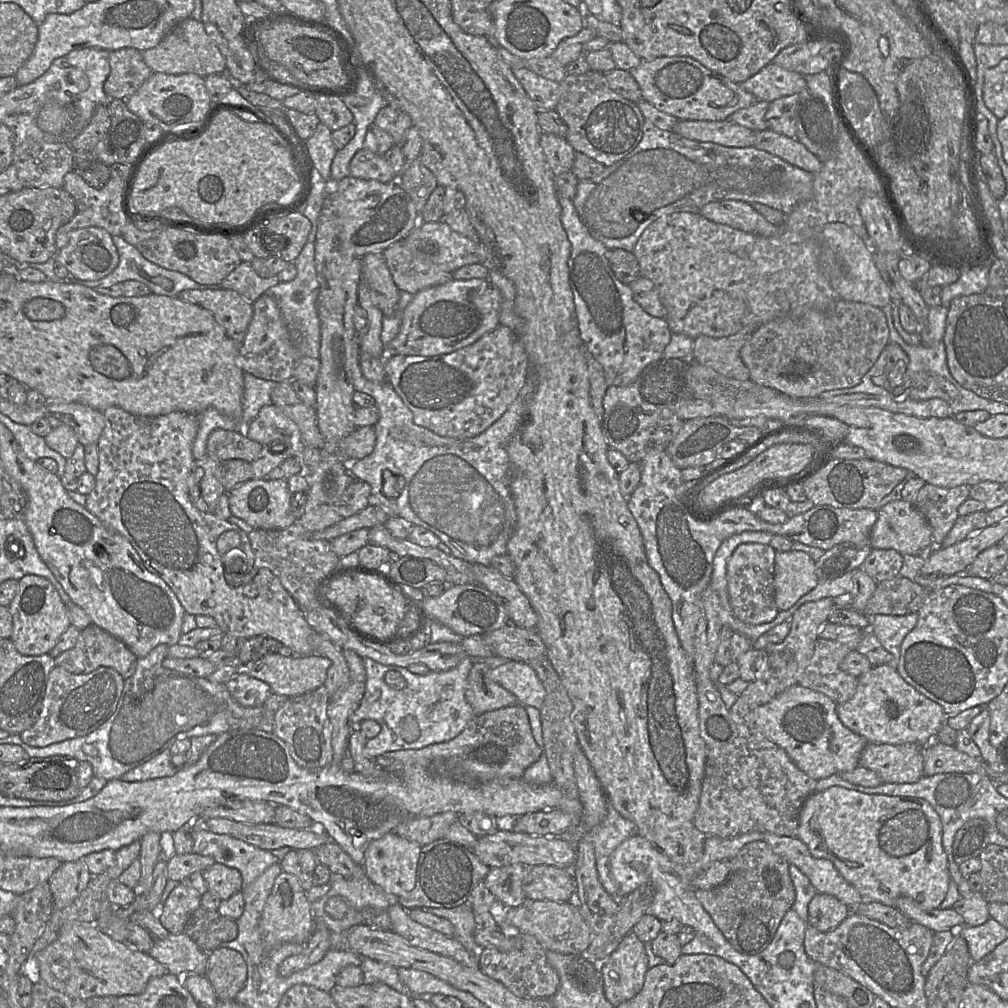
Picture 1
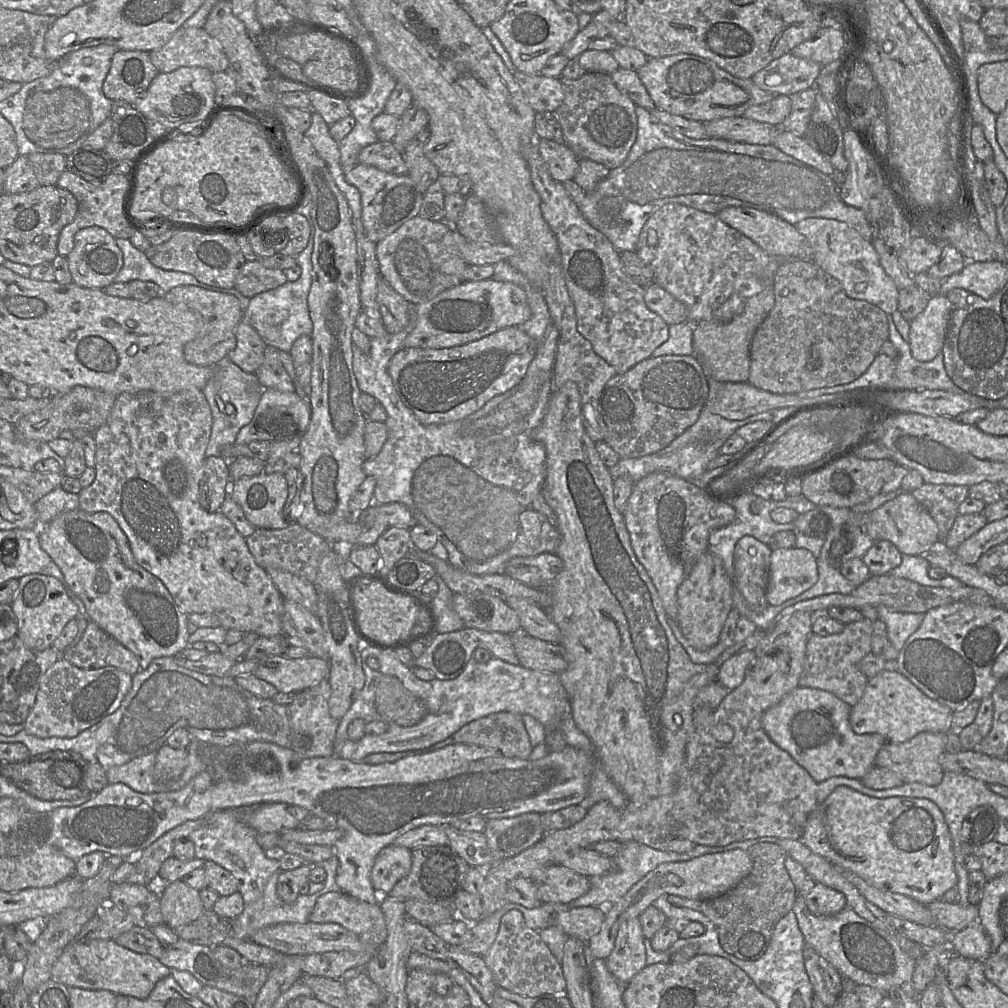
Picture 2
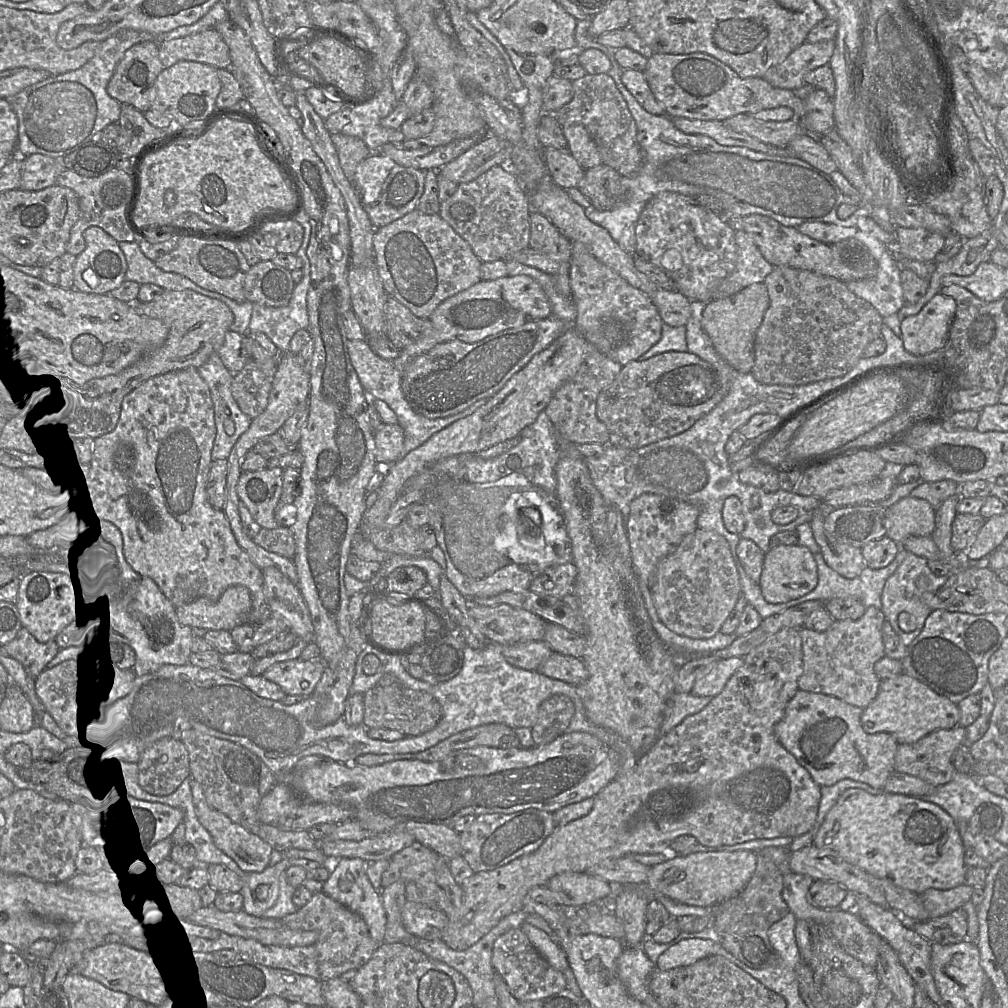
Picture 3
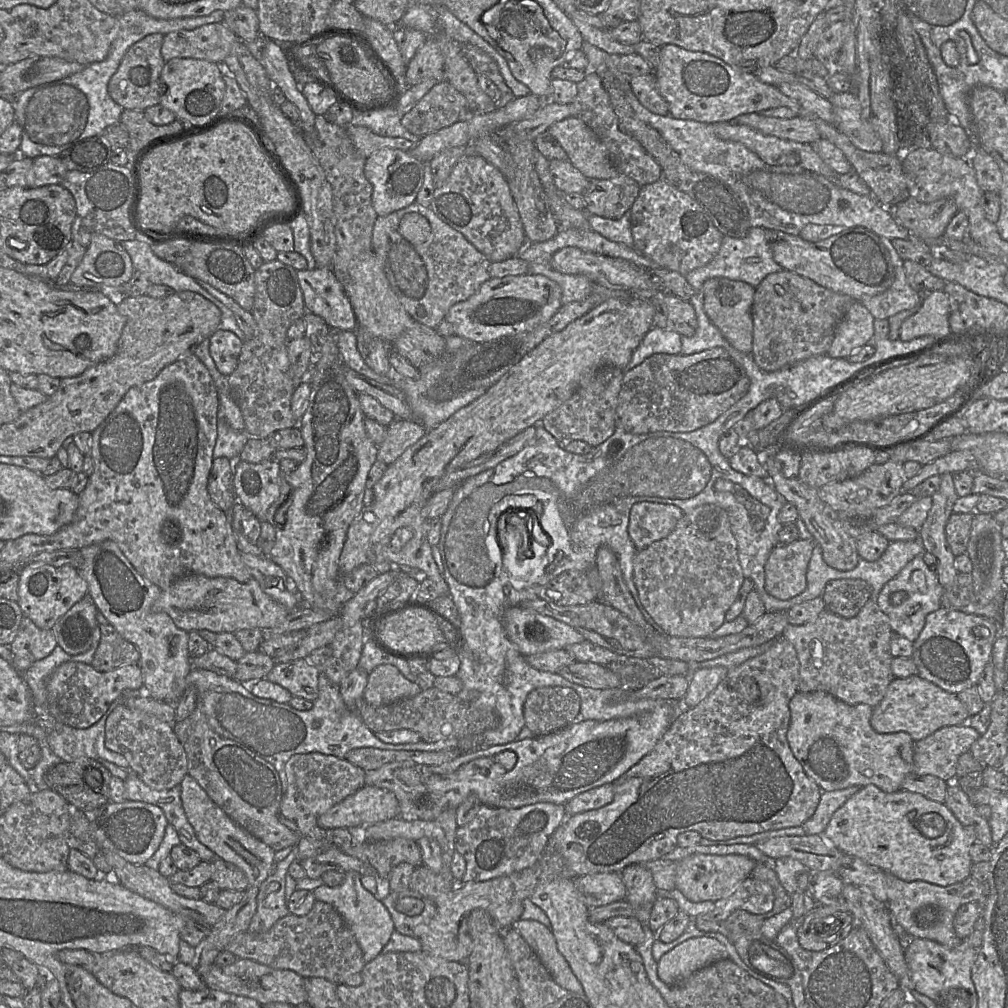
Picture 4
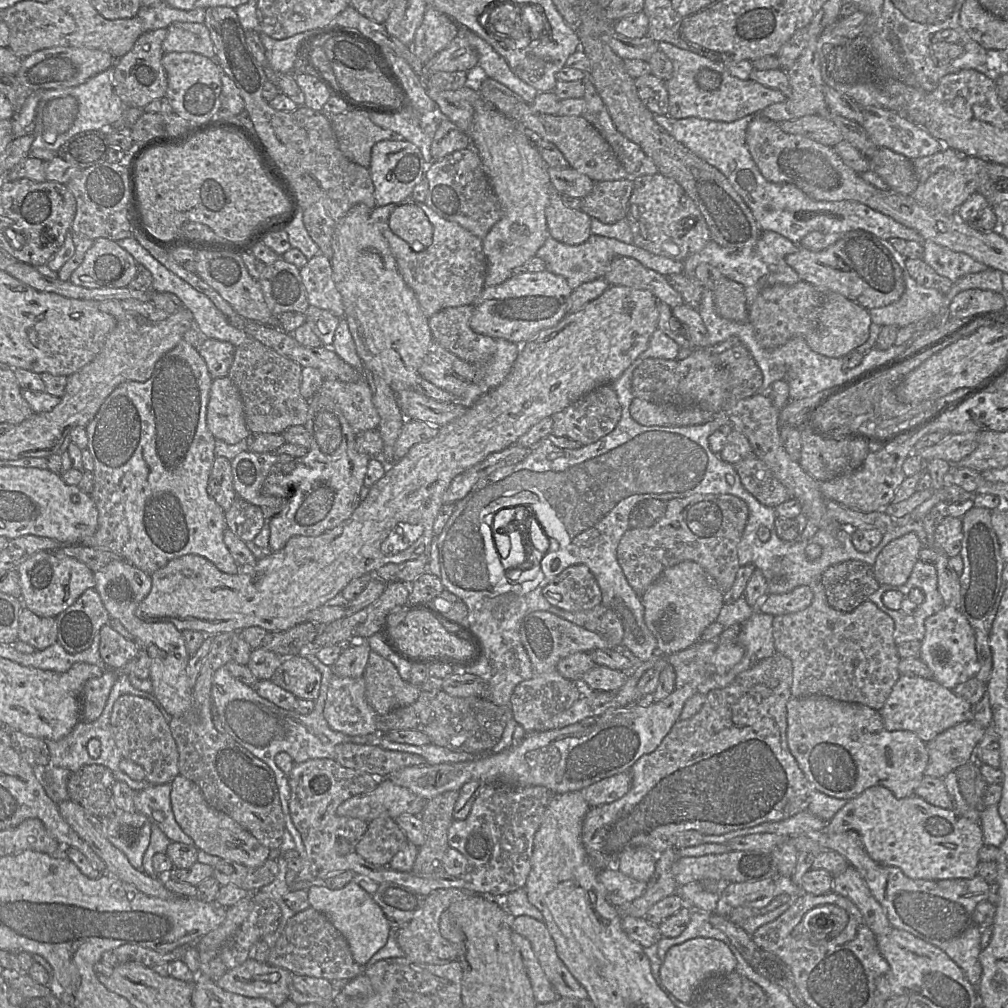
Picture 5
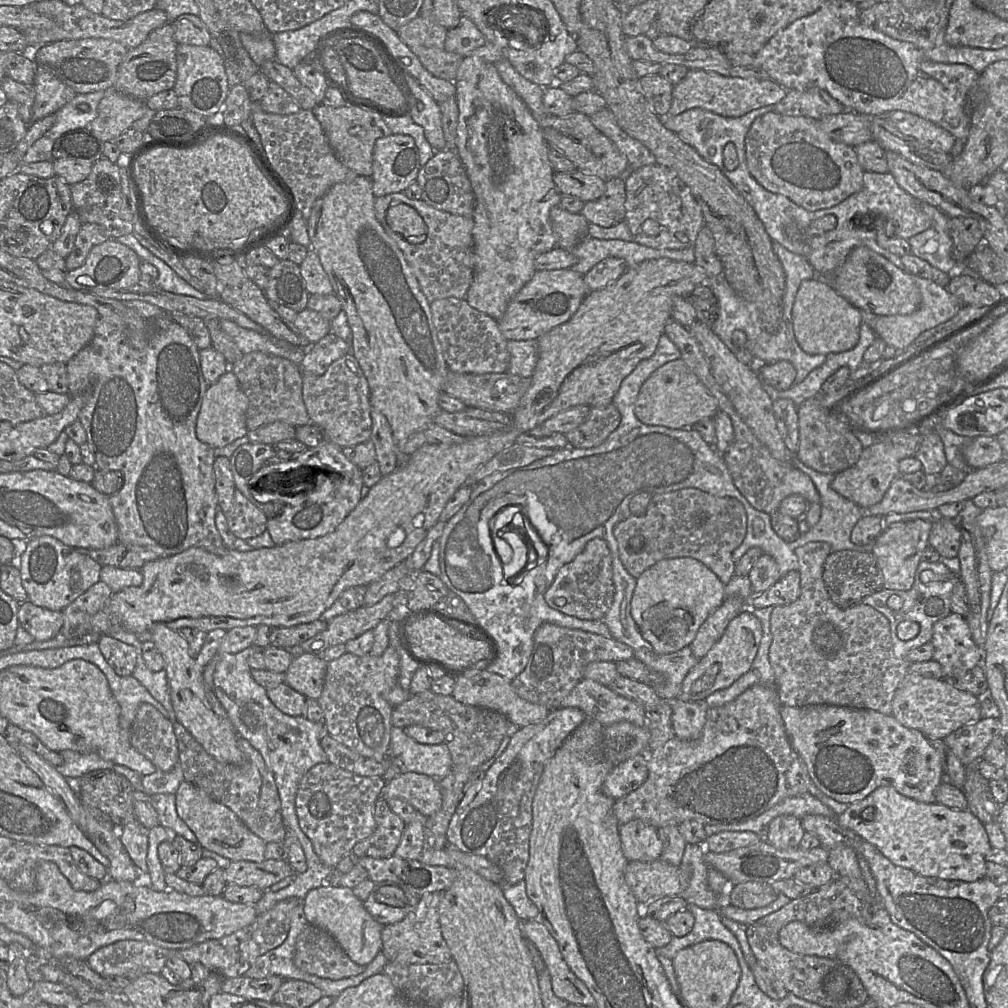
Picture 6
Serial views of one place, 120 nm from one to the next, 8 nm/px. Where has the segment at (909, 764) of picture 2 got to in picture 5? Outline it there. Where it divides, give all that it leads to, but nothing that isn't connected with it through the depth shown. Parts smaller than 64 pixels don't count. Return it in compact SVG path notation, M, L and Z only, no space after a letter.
M973 721L959 723L926 743L929 755L925 775L943 779L975 758L975 750L986 728Z

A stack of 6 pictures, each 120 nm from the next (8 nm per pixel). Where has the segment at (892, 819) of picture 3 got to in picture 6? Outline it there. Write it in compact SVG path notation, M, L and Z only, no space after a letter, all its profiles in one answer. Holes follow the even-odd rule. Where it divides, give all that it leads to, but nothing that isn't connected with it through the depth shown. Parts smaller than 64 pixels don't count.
M880 786L864 799L849 804L842 814L836 816L836 822L843 829L853 831L874 845L893 864L921 876L964 882L974 882L985 877L985 856L992 847L983 823L967 809L954 810L938 803L919 802L900 794L892 786ZM868 806L875 807L873 820L861 818L861 812Z

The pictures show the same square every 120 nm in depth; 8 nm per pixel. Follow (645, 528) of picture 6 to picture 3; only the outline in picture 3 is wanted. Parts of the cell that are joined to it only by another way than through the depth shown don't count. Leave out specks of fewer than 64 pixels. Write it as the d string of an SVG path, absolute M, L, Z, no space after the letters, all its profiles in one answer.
M700 528L686 535L676 549L658 563L650 590L658 617L669 630L692 639L713 637L741 596L739 573L727 540L716 532Z

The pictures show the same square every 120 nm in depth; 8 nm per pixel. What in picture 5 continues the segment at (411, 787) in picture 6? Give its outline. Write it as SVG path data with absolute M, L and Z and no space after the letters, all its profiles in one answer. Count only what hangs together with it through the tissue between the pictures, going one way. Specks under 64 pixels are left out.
M381 778L373 791L355 795L340 804L337 814L367 823L379 817L395 820L402 814L420 816L426 802L408 788L396 785L389 778Z

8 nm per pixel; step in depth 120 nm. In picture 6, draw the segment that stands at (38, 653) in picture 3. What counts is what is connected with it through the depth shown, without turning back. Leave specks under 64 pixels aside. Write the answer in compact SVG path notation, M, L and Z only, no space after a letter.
M27 600L19 605L18 621L34 640L47 641L60 631L63 614L36 606Z

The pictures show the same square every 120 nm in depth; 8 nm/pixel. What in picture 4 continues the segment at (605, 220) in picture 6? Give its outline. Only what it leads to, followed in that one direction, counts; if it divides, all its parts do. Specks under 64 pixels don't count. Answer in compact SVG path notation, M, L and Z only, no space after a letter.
M622 174L612 179L591 179L587 189L582 194L586 202L585 212L588 215L619 219L631 209L640 189L641 186L638 182Z

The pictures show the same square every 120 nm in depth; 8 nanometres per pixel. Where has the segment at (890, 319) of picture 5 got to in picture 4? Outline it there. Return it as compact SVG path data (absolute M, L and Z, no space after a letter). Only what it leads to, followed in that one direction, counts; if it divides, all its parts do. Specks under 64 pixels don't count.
M880 236L880 238L890 253L895 270L895 279L885 292L874 296L863 296L860 302L875 319L888 319L903 310L917 308L923 296L908 284L904 260L893 247L892 239L884 236Z

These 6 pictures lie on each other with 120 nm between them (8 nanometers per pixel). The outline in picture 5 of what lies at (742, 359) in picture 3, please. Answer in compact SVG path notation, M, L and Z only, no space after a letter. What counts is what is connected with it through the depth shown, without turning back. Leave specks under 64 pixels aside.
M708 263L698 265L694 276L712 292L715 309L722 318L740 323L748 321L743 285L728 279Z

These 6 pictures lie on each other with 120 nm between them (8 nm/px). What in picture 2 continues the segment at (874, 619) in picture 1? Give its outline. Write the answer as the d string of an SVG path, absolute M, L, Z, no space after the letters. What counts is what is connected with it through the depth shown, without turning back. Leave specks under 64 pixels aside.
M884 605L877 606L878 619L886 624L888 639L898 651L907 639L920 627L924 613L903 613L890 610Z

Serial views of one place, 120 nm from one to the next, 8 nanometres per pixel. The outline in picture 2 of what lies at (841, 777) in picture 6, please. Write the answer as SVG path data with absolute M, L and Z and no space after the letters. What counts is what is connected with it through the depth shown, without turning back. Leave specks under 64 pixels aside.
M800 687L764 712L763 729L816 783L835 776L860 780L874 767L875 758L886 739L877 733L856 734L850 725L851 707L828 691Z

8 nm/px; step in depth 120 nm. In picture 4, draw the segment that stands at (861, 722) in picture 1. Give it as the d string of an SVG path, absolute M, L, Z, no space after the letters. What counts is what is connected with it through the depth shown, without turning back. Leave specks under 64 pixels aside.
M913 675L893 679L884 698L873 708L870 723L878 733L906 732L916 742L943 727L967 724L970 717L957 695L943 690L918 675Z

